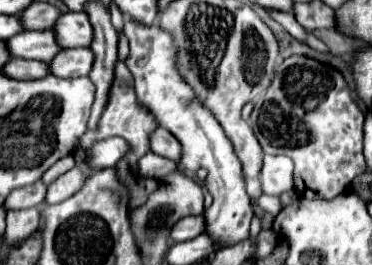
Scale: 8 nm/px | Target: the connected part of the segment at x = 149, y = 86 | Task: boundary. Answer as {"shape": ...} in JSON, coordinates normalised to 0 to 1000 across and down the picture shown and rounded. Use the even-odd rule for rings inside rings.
{"shape":[[[336,79],[336,132],[347,147],[347,215],[336,223],[336,245],[358,283],[368,389],[417,442],[427,479],[460,494],[487,540],[487,623],[497,638],[530,645],[535,630],[551,630],[562,645],[551,691],[573,736],[573,774],[546,796],[551,887],[562,887],[589,940],[664,902],[680,789],[669,774],[669,736],[659,728],[642,600],[632,592],[621,532],[599,502],[589,457],[578,457],[578,442],[524,381],[524,358],[503,336],[492,291],[470,275],[470,170],[460,132],[438,125],[422,94],[390,102],[358,79]]]}

